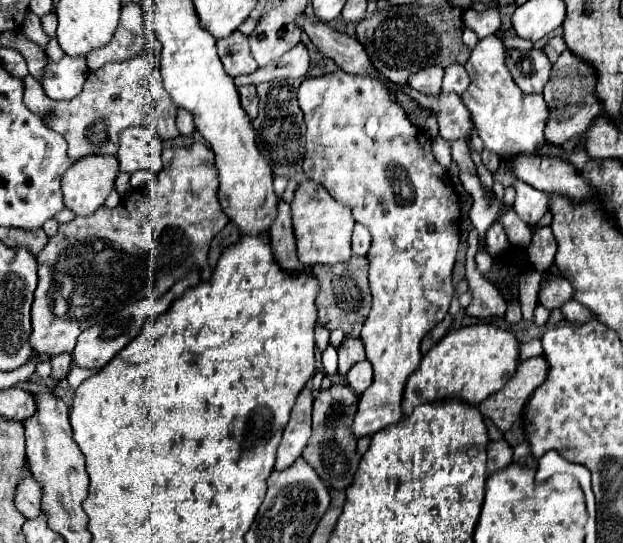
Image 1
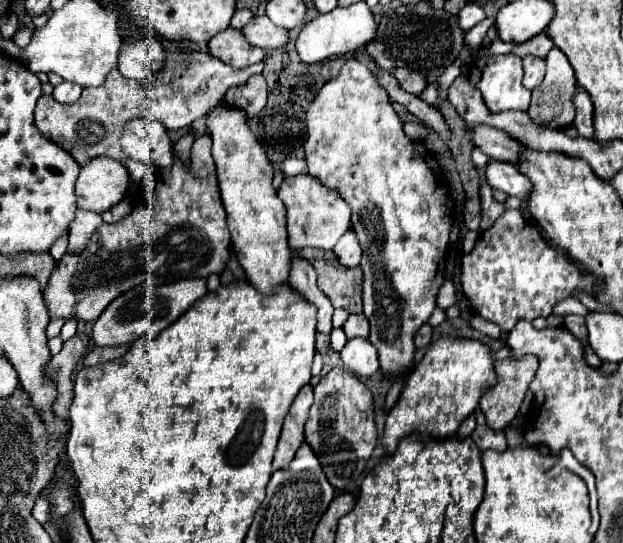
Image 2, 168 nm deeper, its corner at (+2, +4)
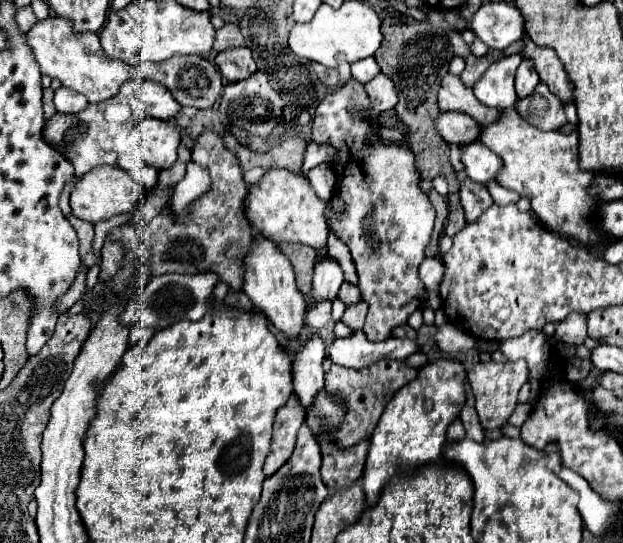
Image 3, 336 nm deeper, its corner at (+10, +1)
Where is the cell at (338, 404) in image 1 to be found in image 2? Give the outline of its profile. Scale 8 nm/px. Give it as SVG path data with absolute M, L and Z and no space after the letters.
M334 367L314 387L314 405L306 421L306 443L316 451L328 481L336 489L344 489L354 483L366 469L366 463L376 447L376 423L374 423L374 397L370 389L342 367Z

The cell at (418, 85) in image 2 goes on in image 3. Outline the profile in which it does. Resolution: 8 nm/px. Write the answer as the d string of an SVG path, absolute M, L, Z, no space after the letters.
M378 74L374 80L370 80L366 84L366 92L372 102L372 118L398 104L398 90L394 88L394 82L386 74Z

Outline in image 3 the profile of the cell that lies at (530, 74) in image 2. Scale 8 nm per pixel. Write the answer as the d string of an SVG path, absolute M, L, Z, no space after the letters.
M524 56L522 64L518 66L518 72L516 72L516 94L518 94L518 98L528 96L536 88L538 82L540 82L540 78L538 78L538 72L534 70L534 60Z

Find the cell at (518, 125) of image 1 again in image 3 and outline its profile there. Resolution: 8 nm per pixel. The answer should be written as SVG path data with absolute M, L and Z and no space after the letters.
M512 54L494 62L482 74L482 78L474 84L472 90L476 98L488 108L496 108L496 110L512 108L518 100L516 90L514 90L514 74L520 60L522 60L520 54Z

